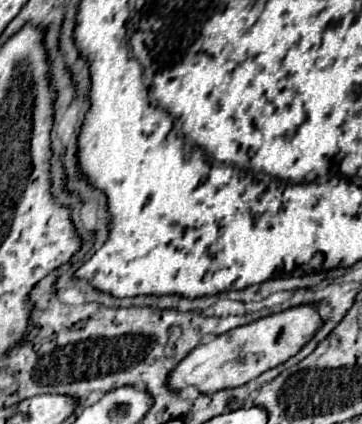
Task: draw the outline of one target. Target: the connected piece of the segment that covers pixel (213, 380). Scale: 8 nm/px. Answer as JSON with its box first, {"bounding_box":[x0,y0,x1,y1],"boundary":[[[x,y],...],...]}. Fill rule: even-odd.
{"bounding_box":[169,303,323,393],"boundary":[[[303,303],[281,313],[261,317],[253,323],[231,329],[209,343],[195,347],[169,375],[169,385],[173,389],[183,389],[185,385],[197,385],[201,393],[215,393],[221,389],[239,387],[267,369],[273,369],[285,363],[289,357],[297,355],[309,339],[319,331],[323,319],[319,315],[317,303]]]}

